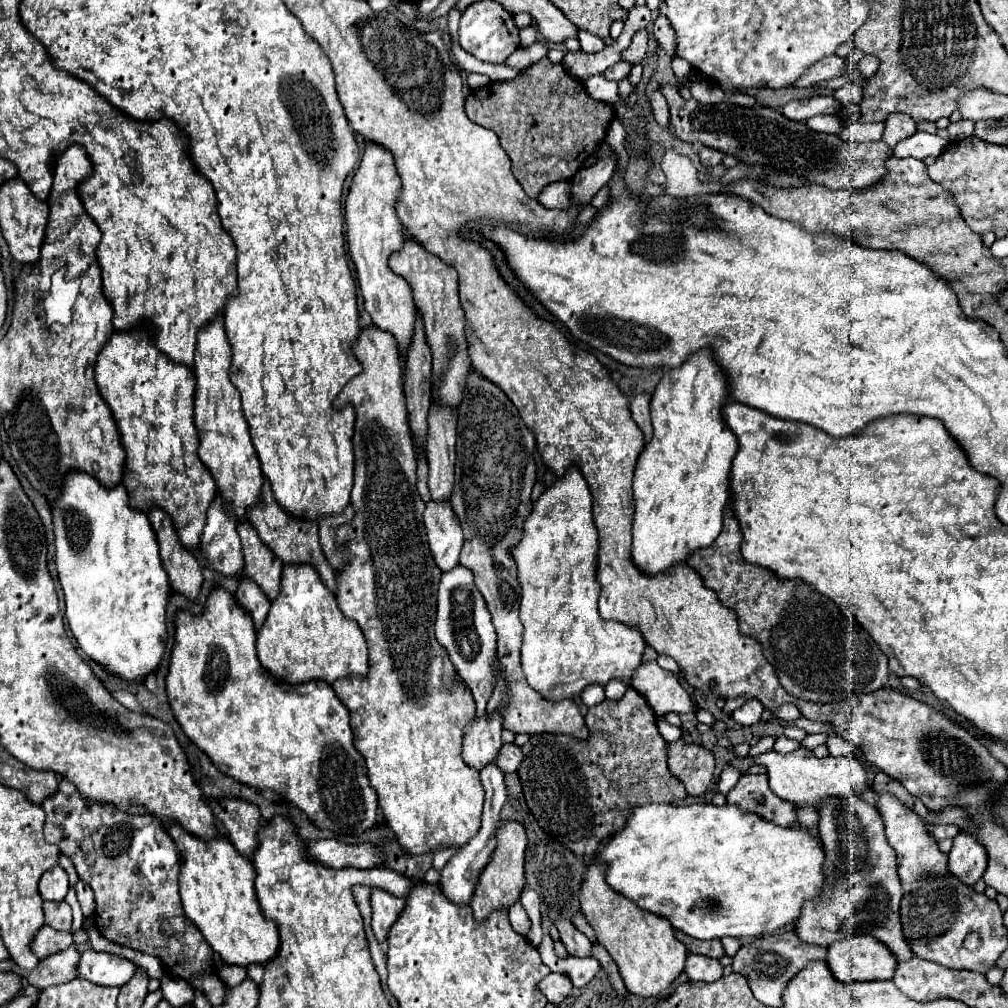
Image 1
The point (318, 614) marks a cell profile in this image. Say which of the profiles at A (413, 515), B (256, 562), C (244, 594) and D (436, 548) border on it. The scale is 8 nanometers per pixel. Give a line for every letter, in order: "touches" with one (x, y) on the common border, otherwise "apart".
A: touches (364, 640)
B: touches (280, 583)
C: touches (265, 618)
D: apart

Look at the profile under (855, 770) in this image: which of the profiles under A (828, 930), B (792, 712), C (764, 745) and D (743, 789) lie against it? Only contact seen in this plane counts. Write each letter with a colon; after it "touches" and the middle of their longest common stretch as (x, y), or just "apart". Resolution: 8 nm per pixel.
A: touches (838, 799)
B: apart
C: touches (762, 753)
D: touches (776, 793)

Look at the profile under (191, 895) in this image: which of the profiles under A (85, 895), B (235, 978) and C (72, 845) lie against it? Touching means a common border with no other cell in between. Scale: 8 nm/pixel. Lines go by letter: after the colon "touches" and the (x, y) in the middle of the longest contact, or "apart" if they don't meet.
A: apart
B: touches (233, 964)
C: touches (180, 895)

